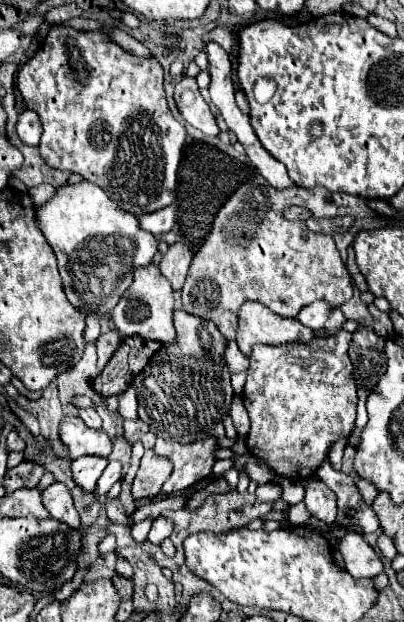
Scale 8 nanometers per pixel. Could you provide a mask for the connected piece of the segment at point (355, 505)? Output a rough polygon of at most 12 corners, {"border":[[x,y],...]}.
{"border":[[329,463],[317,475],[337,495],[337,523],[379,529],[355,481]]}

